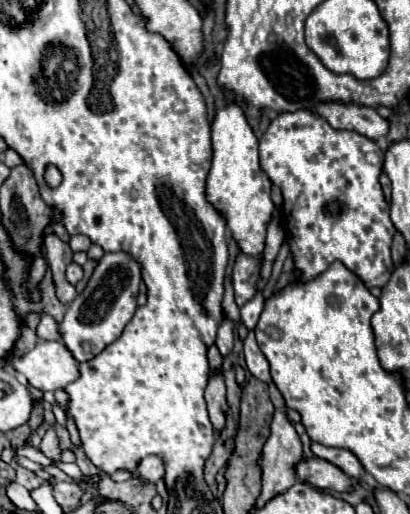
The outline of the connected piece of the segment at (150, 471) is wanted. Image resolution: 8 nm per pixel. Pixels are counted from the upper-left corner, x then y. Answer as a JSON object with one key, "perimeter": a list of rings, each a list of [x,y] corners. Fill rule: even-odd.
{"perimeter":[[[148,456],[144,460],[140,460],[140,464],[136,466],[136,470],[132,472],[132,478],[138,482],[150,482],[156,484],[160,478],[164,476],[164,464],[158,456]]]}

